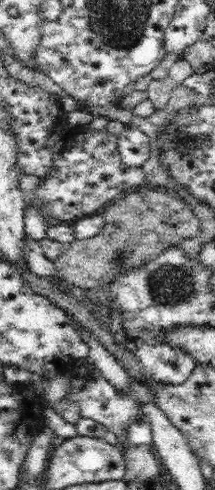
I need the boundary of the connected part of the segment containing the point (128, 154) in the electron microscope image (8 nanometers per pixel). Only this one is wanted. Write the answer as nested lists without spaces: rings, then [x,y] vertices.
[[[129,123],[117,137],[117,140],[122,162],[127,167],[141,169],[152,153],[149,137]]]

